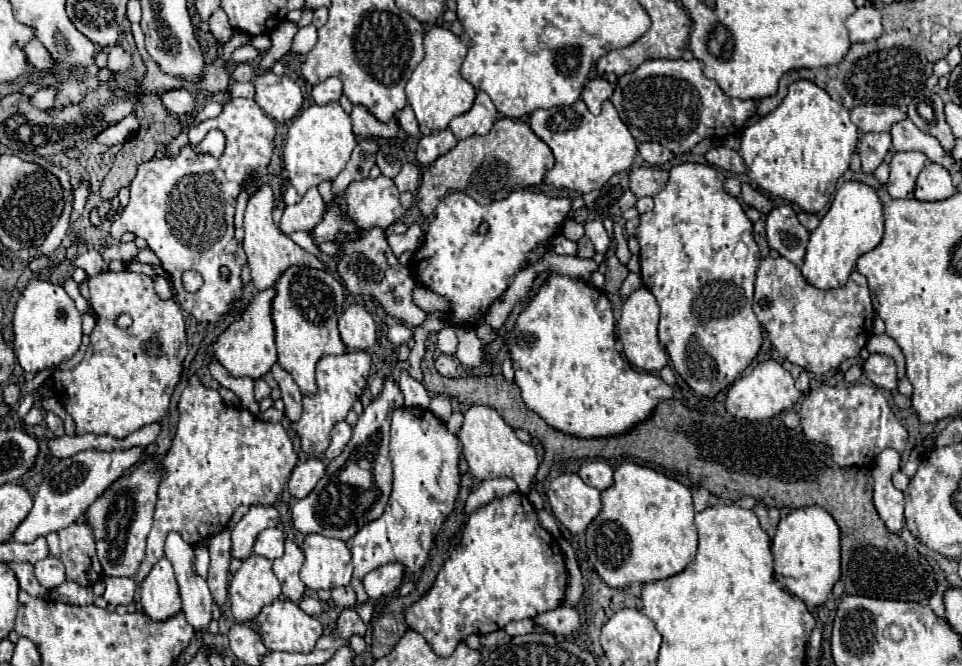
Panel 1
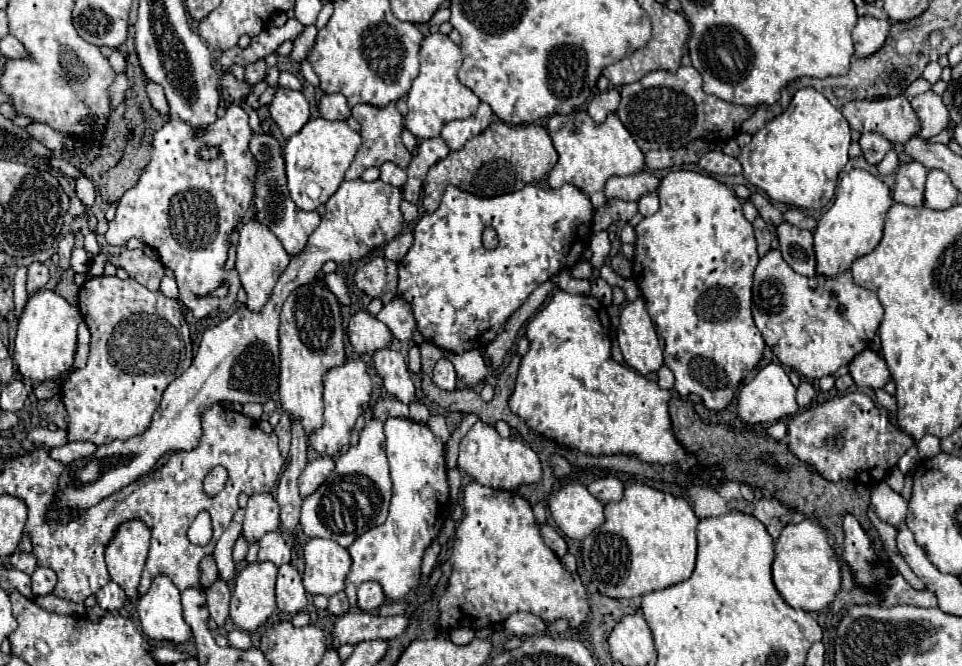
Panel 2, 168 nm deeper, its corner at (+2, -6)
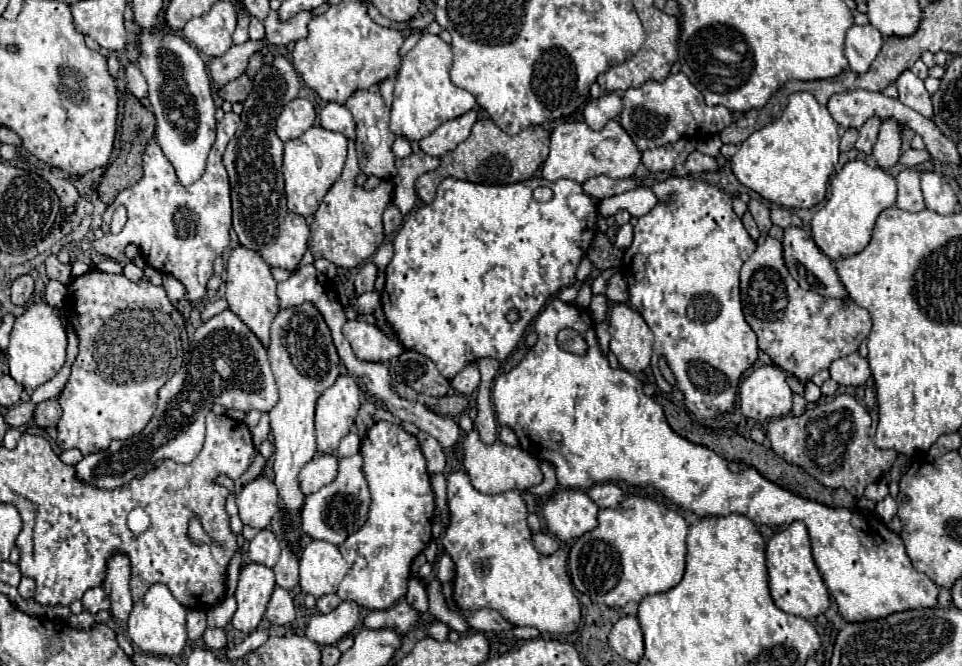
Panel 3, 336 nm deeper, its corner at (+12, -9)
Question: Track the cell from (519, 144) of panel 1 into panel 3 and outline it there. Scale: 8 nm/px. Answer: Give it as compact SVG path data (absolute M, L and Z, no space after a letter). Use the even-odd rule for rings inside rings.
M480 118L474 124L468 140L458 144L454 152L448 152L444 158L440 158L442 162L436 170L426 172L416 180L416 192L424 204L430 204L434 200L438 184L448 176L474 184L490 184L490 186L516 184L534 176L540 164L548 158L548 150L550 150L550 132L546 132L546 128L542 126L530 126L510 136L502 132L490 118Z

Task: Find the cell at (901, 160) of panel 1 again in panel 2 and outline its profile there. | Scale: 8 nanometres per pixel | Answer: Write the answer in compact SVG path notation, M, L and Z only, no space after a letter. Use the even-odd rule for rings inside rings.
M918 161L906 163L896 173L896 185L892 189L892 197L898 203L920 207L924 203L924 185L926 185L926 167Z

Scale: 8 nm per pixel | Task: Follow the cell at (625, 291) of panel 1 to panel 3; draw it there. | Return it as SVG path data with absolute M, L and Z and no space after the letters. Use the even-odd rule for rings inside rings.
M594 296L592 298L592 304L590 304L590 312L592 312L592 318L594 322L602 322L606 320L606 314L608 314L608 304L606 304L606 296Z

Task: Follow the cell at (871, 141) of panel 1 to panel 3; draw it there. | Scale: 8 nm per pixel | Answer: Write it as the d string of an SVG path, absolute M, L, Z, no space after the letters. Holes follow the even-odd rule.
M870 118L860 130L858 130L858 140L856 140L856 150L870 154L876 140L878 140L878 130L880 130L880 120Z

